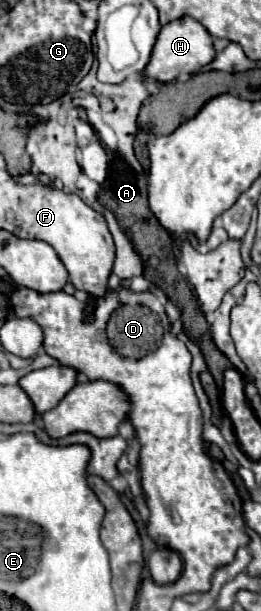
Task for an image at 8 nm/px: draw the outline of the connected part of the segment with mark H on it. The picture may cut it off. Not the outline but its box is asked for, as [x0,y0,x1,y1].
[143,16,217,82]

